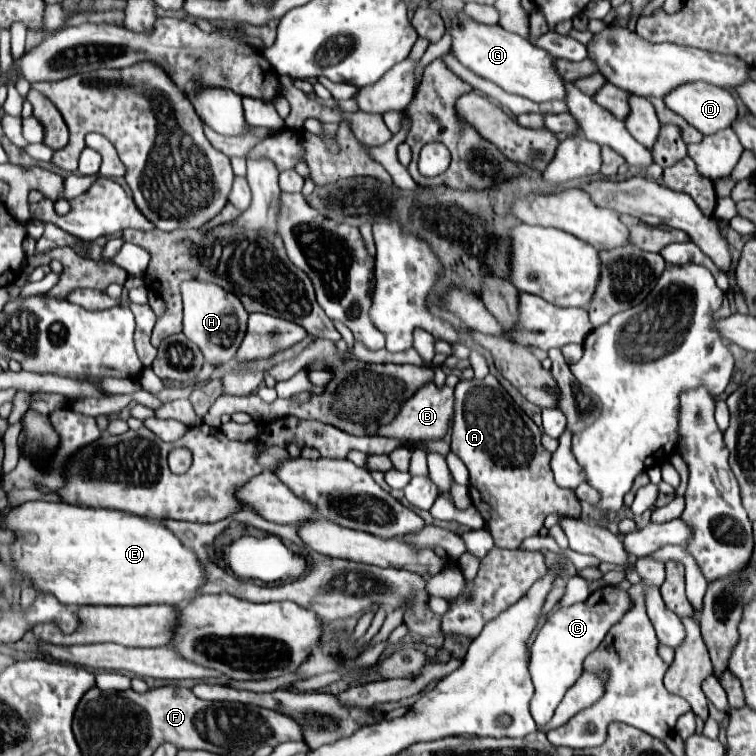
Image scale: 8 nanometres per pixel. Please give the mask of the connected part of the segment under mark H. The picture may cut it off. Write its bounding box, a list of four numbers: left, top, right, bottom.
[181,280,247,364]

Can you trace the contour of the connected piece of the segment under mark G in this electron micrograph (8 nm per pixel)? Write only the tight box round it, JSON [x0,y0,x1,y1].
[451,14,565,102]

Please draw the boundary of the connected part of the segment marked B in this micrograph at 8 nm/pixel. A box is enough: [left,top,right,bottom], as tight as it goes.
[379,382,453,446]

